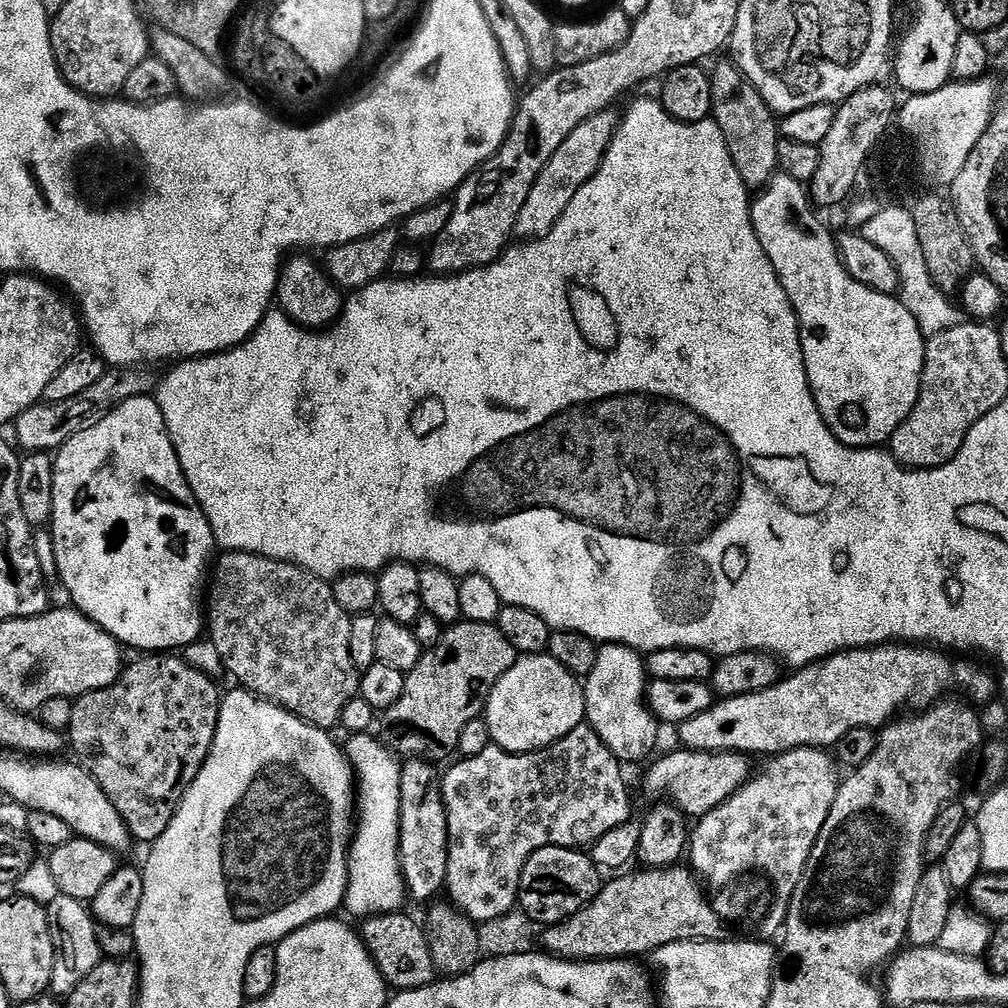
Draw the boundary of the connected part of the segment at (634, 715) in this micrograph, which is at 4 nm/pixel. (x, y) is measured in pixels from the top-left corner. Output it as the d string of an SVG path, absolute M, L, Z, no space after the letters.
M600 644L596 649L594 670L590 670L590 674L583 681L586 722L598 734L598 738L602 738L606 750L610 750L610 754L614 754L614 758L624 766L646 759L655 750L656 739L662 731L656 715L648 709L646 703L649 679L645 657L636 649L627 648L625 644Z

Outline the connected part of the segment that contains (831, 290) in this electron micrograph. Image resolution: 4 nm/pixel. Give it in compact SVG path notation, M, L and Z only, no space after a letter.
M777 174L773 176L771 182L757 196L760 197L757 200L755 197L751 201L754 234L758 234L758 242L762 242L762 250L766 254L766 258L770 258L770 266L774 266L774 274L778 274L778 282L782 282L782 290L786 290L786 294L796 311L796 317L800 323L800 341L802 342L802 354L806 362L808 384L812 387L812 397L816 399L816 405L826 422L826 426L843 444L851 448L874 448L887 445L891 441L892 435L898 430L898 426L902 426L902 422L906 422L910 410L914 410L914 406L918 402L926 343L918 322L914 320L913 315L906 310L896 296L878 294L878 290L870 290L870 286L862 286L862 282L850 278L846 266L840 261L833 233L828 233L827 226L812 213L814 205L810 199L809 189L805 185L799 184L797 180L789 176Z

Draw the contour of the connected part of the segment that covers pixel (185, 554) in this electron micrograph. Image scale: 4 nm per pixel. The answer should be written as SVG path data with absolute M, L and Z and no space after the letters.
M151 396L130 398L116 405L111 412L104 413L97 419L94 426L74 434L61 446L54 456L56 473L54 474L54 506L52 507L52 552L56 555L56 572L68 591L71 603L77 612L90 618L102 630L106 630L119 640L121 645L141 648L144 654L164 654L169 650L183 650L188 644L201 639L206 628L206 616L202 605L206 600L206 584L200 581L200 576L207 577L210 565L213 563L212 548L217 547L210 522L200 509L200 503L190 490L187 478L184 477L182 466L178 462L178 454L170 442L170 434L166 430L166 422L162 418L162 410L158 402Z

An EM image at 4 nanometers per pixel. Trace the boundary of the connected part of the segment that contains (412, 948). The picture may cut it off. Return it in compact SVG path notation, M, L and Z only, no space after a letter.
M403 911L386 913L381 916L370 916L363 921L362 939L368 953L376 966L385 984L396 990L407 990L410 988L425 988L437 979L438 973L430 958L428 949L428 938L423 927L420 928L404 916Z

